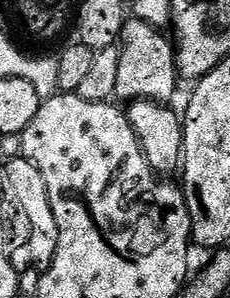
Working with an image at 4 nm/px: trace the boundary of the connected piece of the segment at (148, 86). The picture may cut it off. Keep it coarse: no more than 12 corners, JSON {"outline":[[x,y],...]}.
{"outline":[[126,19],[116,99],[169,102],[177,53],[160,28]]}

